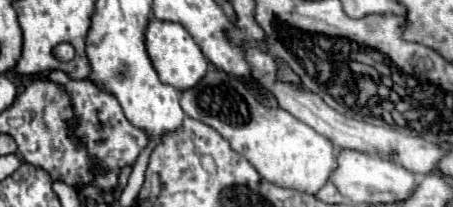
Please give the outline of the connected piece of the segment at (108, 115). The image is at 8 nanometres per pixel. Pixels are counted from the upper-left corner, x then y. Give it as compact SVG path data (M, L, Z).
M52 71L50 81L62 85L70 95L72 95L72 105L74 105L74 113L80 119L74 135L86 143L90 155L94 157L94 163L100 163L102 173L96 173L96 181L94 185L104 189L104 191L114 191L118 185L118 173L124 165L134 165L136 157L140 155L140 151L148 145L148 137L142 129L134 127L122 113L120 103L114 99L114 95L98 89L94 83L86 81L74 81L68 75L62 75L62 71Z

